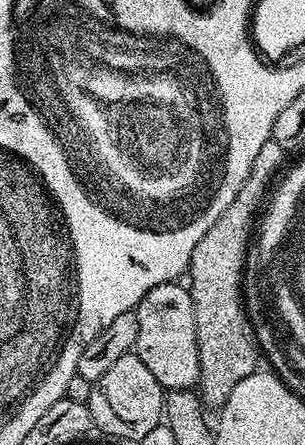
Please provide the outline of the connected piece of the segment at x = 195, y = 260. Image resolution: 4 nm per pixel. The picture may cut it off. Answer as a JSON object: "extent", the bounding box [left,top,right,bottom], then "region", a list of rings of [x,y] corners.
{"extent":[187,140,287,407],"region":[[[271,140],[263,144],[263,148],[259,148],[259,156],[255,156],[251,176],[247,176],[247,180],[243,180],[243,188],[239,188],[239,196],[235,196],[223,216],[219,216],[219,220],[215,220],[215,224],[208,229],[207,236],[195,244],[195,252],[191,252],[187,289],[195,308],[195,336],[199,344],[201,373],[199,394],[210,407],[224,406],[227,396],[231,396],[231,388],[258,369],[257,337],[252,321],[246,317],[242,301],[242,274],[255,230],[255,219],[270,189],[269,181],[277,169],[280,171],[286,165],[285,158],[287,151],[279,143]]]}

